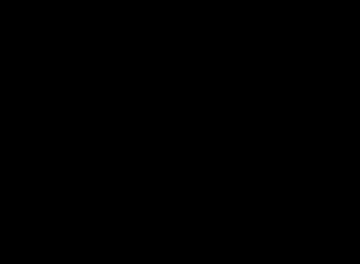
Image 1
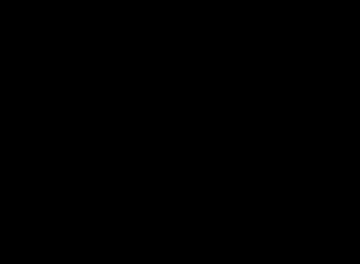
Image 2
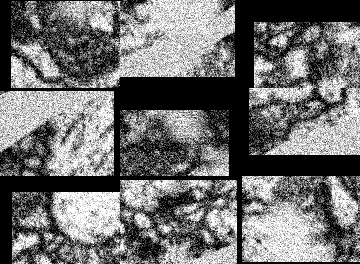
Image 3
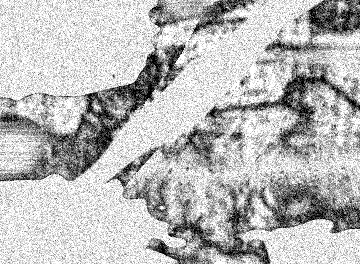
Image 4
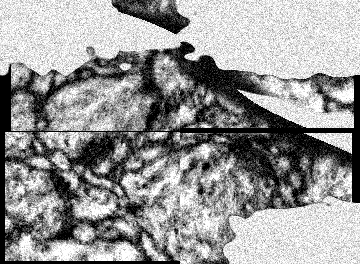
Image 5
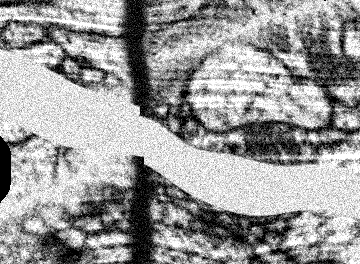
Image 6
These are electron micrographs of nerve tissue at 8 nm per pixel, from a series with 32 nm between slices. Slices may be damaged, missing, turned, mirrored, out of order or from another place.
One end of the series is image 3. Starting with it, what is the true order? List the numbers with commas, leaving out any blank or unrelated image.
3, 5, 6, 4

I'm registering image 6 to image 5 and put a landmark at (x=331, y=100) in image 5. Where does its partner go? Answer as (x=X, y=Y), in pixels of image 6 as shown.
(x=333, y=104)

